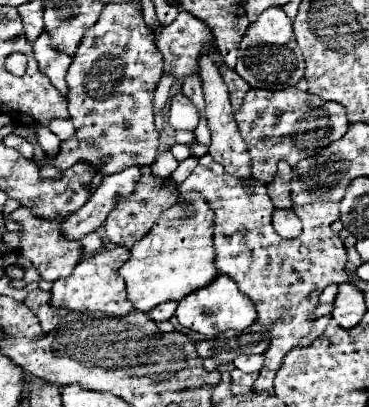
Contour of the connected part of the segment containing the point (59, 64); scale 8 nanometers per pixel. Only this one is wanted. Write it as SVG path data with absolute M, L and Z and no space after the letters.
M41 33L39 39L33 43L33 53L35 53L35 59L39 63L41 73L45 73L51 79L51 83L59 89L59 93L63 97L67 97L69 87L65 83L65 75L67 75L67 69L69 69L73 59L67 57L65 53L51 49L49 41L51 41L51 37L47 37L47 33Z

